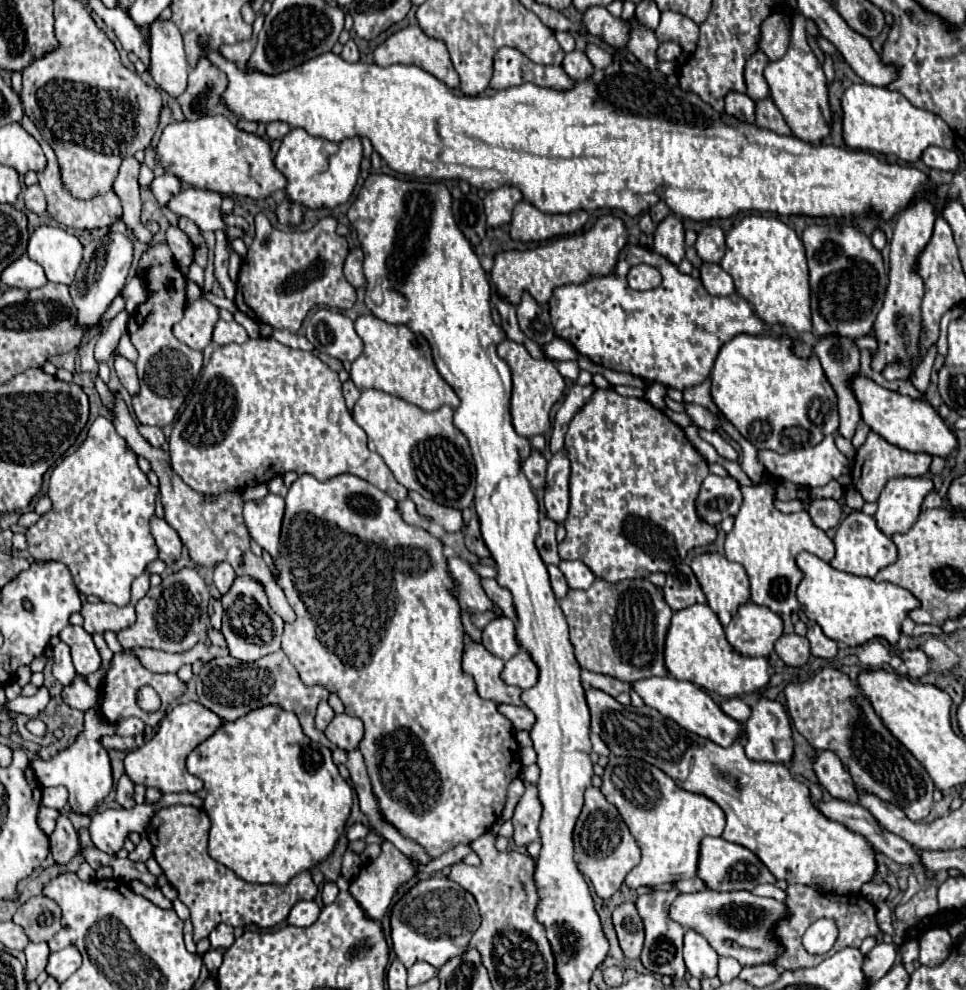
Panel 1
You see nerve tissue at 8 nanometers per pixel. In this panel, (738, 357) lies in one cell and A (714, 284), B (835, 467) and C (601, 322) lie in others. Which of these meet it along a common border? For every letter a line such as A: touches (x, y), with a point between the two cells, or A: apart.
A: apart
B: touches (795, 449)
C: touches (731, 339)

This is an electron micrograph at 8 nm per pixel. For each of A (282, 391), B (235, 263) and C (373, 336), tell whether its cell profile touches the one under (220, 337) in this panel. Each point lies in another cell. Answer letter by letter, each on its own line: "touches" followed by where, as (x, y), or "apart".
A: touches (234, 342)
B: apart
C: apart

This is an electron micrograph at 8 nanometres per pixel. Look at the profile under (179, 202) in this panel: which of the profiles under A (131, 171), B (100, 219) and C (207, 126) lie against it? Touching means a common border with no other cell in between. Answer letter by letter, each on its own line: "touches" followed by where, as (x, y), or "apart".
A: apart
B: apart
C: touches (203, 188)

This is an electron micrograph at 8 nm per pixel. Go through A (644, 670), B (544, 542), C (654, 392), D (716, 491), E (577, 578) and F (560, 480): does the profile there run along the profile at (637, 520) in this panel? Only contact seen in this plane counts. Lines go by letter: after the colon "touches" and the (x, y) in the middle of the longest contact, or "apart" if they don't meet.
A: touches (620, 581)
B: touches (558, 552)
C: touches (653, 405)
D: touches (696, 505)
E: touches (583, 564)
F: touches (568, 483)

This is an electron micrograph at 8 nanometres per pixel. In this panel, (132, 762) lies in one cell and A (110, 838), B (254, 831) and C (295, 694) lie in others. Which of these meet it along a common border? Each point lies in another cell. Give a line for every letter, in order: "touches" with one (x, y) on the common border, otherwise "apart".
A: touches (177, 792)
B: touches (192, 750)
C: touches (211, 710)

